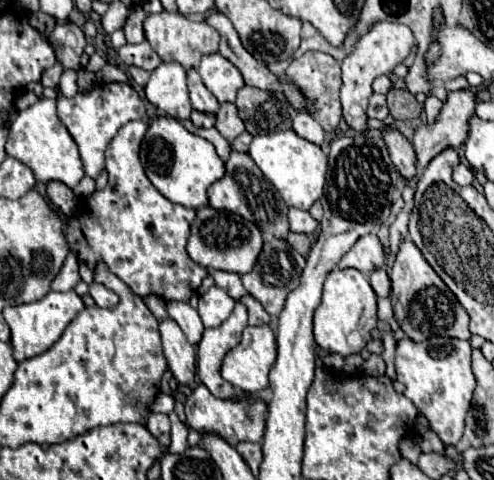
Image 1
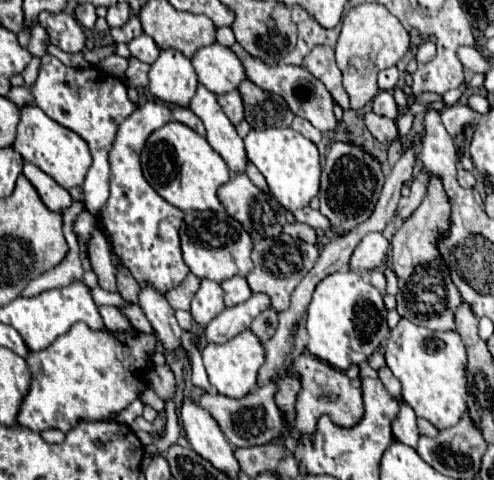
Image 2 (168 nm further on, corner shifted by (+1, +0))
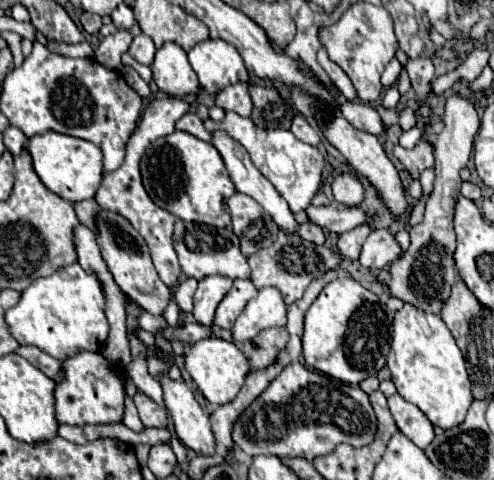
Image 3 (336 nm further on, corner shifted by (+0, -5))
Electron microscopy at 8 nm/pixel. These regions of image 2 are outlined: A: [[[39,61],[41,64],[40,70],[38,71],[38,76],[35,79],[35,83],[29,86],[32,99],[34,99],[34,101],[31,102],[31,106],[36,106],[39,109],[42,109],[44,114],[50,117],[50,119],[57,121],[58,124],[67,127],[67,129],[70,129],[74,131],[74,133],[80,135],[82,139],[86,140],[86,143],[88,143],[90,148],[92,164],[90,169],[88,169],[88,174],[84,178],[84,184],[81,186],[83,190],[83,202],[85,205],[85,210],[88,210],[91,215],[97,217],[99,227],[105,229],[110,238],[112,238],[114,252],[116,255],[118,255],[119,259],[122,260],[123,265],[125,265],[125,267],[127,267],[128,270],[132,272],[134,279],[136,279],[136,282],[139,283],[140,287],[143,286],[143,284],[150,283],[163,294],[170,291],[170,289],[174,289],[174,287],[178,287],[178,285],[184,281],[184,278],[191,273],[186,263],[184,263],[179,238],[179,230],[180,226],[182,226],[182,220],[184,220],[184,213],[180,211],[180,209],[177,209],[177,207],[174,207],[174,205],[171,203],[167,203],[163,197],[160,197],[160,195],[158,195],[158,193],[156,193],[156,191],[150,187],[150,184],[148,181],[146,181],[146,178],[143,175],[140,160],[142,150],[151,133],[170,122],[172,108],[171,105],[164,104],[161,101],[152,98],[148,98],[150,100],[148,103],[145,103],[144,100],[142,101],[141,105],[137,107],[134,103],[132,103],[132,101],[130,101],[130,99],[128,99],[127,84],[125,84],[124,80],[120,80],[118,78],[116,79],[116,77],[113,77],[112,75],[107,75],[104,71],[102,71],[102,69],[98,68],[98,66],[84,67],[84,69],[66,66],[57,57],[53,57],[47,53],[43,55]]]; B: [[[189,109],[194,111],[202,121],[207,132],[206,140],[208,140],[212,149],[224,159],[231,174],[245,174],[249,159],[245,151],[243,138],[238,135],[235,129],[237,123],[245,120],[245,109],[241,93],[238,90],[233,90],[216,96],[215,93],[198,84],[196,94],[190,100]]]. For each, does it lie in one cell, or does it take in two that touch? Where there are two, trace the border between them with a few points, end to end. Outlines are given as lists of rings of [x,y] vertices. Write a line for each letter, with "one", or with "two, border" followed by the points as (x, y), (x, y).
A: two, border (137, 108), (117, 127), (115, 139), (108, 154), (110, 174), (108, 195), (97, 216)
B: two, border (217, 96), (216, 100), (221, 110), (235, 125)

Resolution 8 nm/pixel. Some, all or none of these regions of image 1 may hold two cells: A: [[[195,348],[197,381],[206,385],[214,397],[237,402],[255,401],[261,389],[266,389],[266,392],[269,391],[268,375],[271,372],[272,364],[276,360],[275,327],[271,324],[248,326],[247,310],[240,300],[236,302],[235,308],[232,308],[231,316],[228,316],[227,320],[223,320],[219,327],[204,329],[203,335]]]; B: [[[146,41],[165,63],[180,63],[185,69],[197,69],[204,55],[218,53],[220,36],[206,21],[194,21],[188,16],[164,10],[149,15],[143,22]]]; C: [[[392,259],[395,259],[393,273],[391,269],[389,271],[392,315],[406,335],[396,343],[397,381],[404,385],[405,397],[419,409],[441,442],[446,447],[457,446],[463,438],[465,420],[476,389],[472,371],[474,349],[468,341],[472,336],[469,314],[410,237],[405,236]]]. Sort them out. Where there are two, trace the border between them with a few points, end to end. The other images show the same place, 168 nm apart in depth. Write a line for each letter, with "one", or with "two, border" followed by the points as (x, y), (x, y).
A: two, border (248, 326), (241, 333), (236, 345), (222, 358), (219, 373), (232, 385), (257, 395)
B: one
C: two, border (405, 336), (415, 342), (420, 342), (432, 335), (453, 336), (467, 340)

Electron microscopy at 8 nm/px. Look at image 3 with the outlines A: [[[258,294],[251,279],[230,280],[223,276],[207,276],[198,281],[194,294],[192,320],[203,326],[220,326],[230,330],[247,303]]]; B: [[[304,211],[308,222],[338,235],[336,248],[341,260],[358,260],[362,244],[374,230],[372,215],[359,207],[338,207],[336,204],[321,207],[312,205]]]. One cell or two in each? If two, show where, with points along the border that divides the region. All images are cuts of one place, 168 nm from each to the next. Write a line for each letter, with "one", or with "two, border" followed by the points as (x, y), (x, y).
A: two, border (232, 281), (230, 287), (216, 306), (214, 322)
B: two, border (371, 223), (361, 223), (338, 235)

